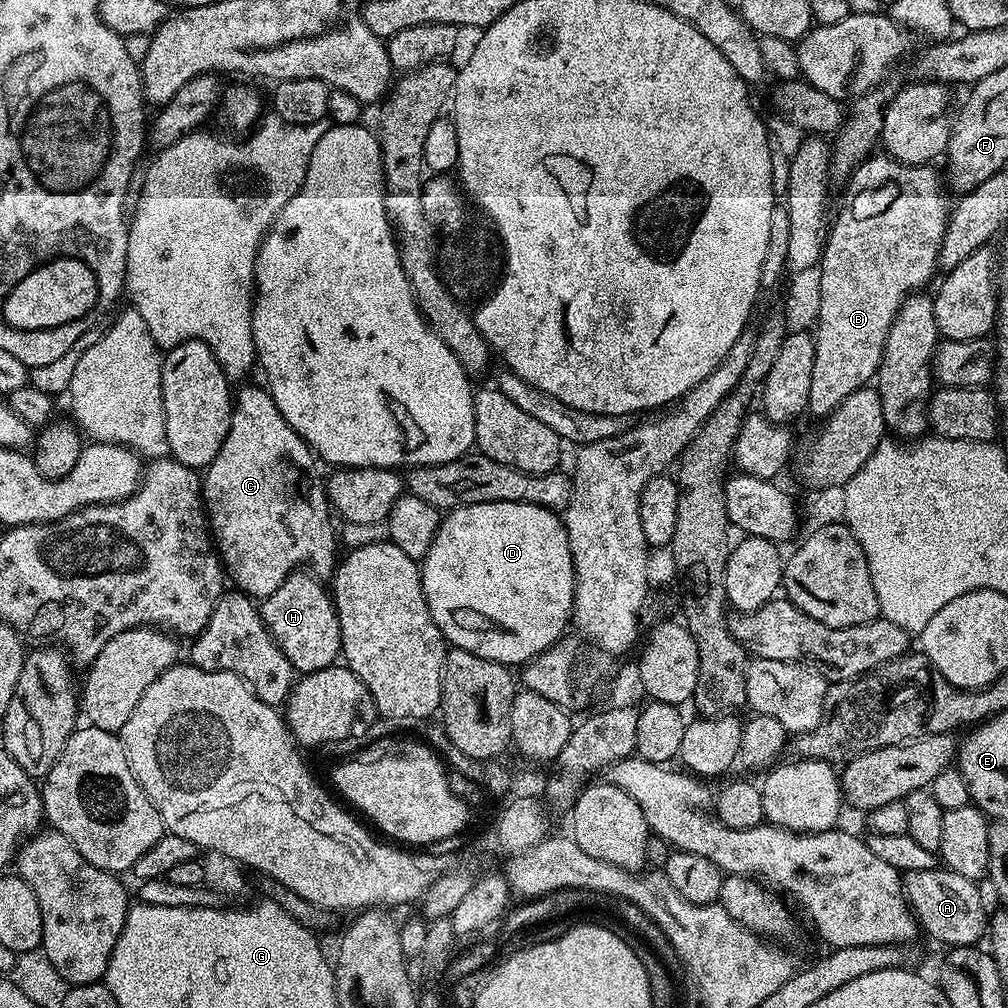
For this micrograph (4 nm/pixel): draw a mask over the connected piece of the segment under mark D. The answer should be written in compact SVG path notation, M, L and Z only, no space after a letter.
M486 502L485 504L463 504L460 508L453 508L441 519L438 530L434 534L434 542L430 542L430 550L425 554L420 564L422 590L428 603L430 614L442 630L445 641L452 648L461 648L470 654L478 654L478 658L493 660L505 666L523 666L533 660L538 654L555 644L565 635L572 618L572 599L576 589L576 567L570 554L568 531L564 528L564 521L557 513L542 506L534 506L526 502Z

